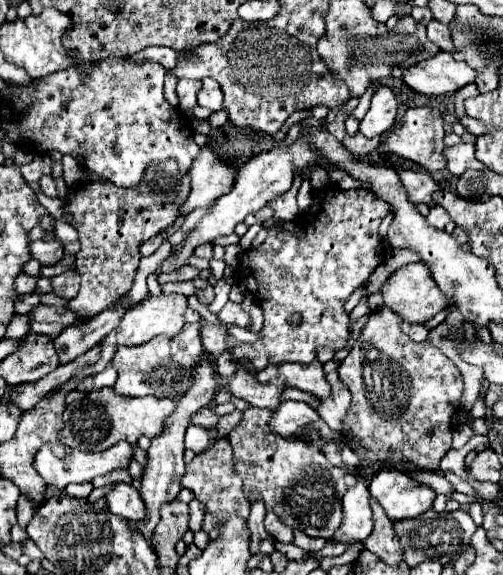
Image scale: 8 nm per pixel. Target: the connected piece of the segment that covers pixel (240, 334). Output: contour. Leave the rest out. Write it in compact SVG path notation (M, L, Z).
M226 325L228 328L228 333L235 337L237 340L242 342L251 342L253 343L258 339L258 333L253 333L236 325Z

